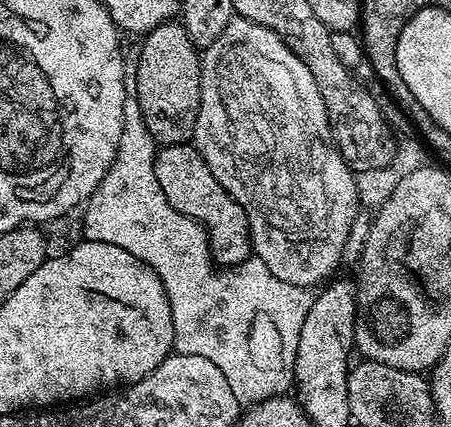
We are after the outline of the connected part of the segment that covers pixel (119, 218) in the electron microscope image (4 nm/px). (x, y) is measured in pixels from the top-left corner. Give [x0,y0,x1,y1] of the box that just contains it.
[82,46,315,405]

